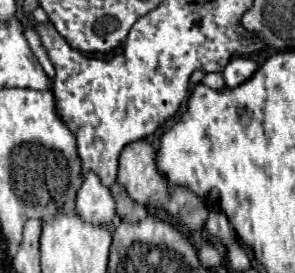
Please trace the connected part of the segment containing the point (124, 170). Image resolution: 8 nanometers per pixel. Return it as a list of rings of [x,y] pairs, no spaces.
[[[146,140],[130,142],[130,144],[122,150],[122,154],[120,154],[118,182],[126,188],[128,196],[130,196],[134,202],[138,202],[138,204],[142,204],[142,206],[154,206],[154,208],[158,208],[158,210],[168,212],[174,220],[178,220],[184,228],[188,228],[188,230],[192,230],[192,232],[200,230],[200,228],[204,226],[206,218],[208,218],[208,206],[206,206],[206,202],[204,202],[200,196],[196,196],[196,194],[192,194],[192,192],[188,192],[188,190],[184,190],[184,188],[180,188],[180,186],[174,186],[174,188],[172,188],[172,186],[168,184],[168,180],[156,170],[154,156],[156,156],[156,150],[154,150]]]

